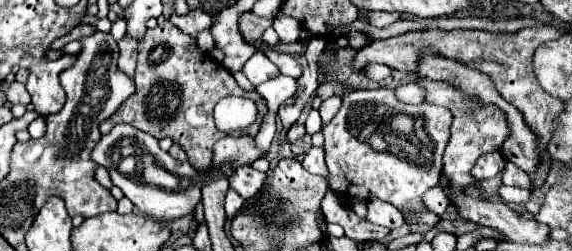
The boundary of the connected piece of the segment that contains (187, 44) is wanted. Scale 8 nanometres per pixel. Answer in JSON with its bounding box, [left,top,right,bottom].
[100,20,268,174]

